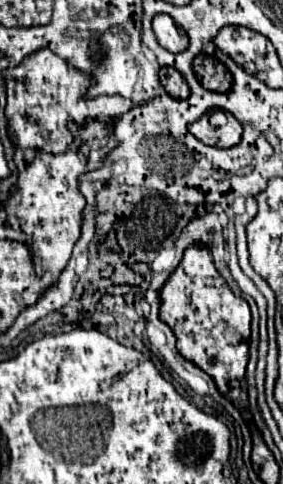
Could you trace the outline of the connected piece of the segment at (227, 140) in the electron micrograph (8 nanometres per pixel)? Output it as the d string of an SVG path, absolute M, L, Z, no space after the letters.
M228 113L228 123L224 127L212 127L208 121L208 115L202 115L198 121L188 125L188 131L194 137L198 137L198 141L220 149L234 147L236 143L240 143L240 137L242 137L242 125L232 113Z

